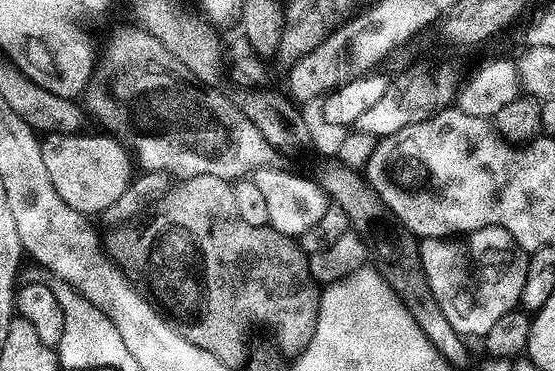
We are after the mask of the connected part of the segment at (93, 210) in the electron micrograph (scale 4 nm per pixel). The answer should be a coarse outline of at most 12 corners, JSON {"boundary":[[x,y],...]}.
{"boundary":[[51,132],[45,169],[69,208],[103,216],[132,184],[114,136]]}

